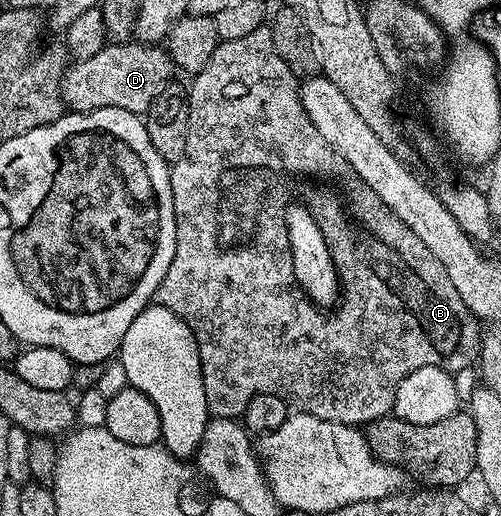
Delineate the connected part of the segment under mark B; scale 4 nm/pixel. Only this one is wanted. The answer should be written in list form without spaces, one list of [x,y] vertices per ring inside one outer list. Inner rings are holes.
[[[263,26],[252,30],[252,34],[244,34],[244,38],[221,41],[212,54],[212,58],[208,60],[208,66],[204,66],[204,70],[197,72],[191,80],[194,81],[190,84],[190,92],[188,91],[190,106],[188,142],[184,154],[170,169],[172,206],[176,214],[176,254],[172,254],[172,266],[168,266],[168,274],[164,274],[160,286],[154,291],[154,300],[157,307],[172,310],[172,314],[180,317],[190,327],[196,338],[200,350],[202,377],[204,378],[204,398],[208,402],[211,417],[233,420],[245,413],[248,402],[252,402],[252,398],[256,394],[276,394],[276,398],[280,398],[291,409],[307,412],[316,418],[324,418],[333,424],[369,426],[375,420],[391,415],[396,390],[400,386],[400,382],[404,378],[408,378],[408,374],[412,374],[412,370],[420,370],[420,366],[436,366],[448,373],[455,374],[464,370],[465,367],[475,367],[482,351],[484,339],[484,332],[478,329],[480,321],[473,312],[468,310],[464,298],[460,298],[460,293],[456,291],[456,286],[452,286],[452,278],[448,278],[448,270],[444,270],[444,266],[435,258],[432,250],[428,250],[428,246],[424,246],[424,242],[420,242],[420,238],[416,238],[416,234],[412,234],[412,230],[406,232],[406,268],[402,268],[402,260],[398,260],[398,256],[394,256],[394,252],[386,252],[386,248],[382,248],[382,244],[358,244],[358,240],[350,240],[350,248],[346,248],[346,244],[342,244],[342,240],[338,240],[338,236],[330,236],[326,242],[330,245],[330,253],[335,266],[338,268],[338,279],[344,289],[344,299],[337,305],[336,311],[338,313],[335,316],[326,316],[330,314],[327,314],[306,297],[306,293],[302,291],[302,287],[298,285],[298,280],[294,276],[290,243],[286,233],[286,214],[284,203],[282,204],[282,195],[287,189],[284,182],[276,182],[274,176],[262,174],[264,178],[260,176],[260,180],[264,180],[264,182],[254,182],[254,184],[258,184],[258,196],[264,196],[264,200],[234,200],[232,196],[236,196],[236,194],[232,194],[232,182],[218,182],[218,176],[220,176],[220,170],[224,164],[224,158],[222,158],[224,152],[226,152],[226,156],[230,156],[238,164],[248,164],[248,160],[252,160],[252,164],[256,164],[256,160],[264,160],[262,142],[266,136],[266,162],[272,160],[272,156],[279,156],[279,152],[270,149],[270,120],[274,120],[274,117],[278,117],[282,112],[297,113],[300,108],[299,77],[295,76],[294,71],[287,66],[284,58],[280,58],[280,54],[276,54],[276,46],[272,42],[269,27]],[[254,138],[260,138],[258,140],[260,146],[252,146],[250,158],[248,158],[248,140],[250,140],[250,144],[258,144],[258,142],[254,142]]]

